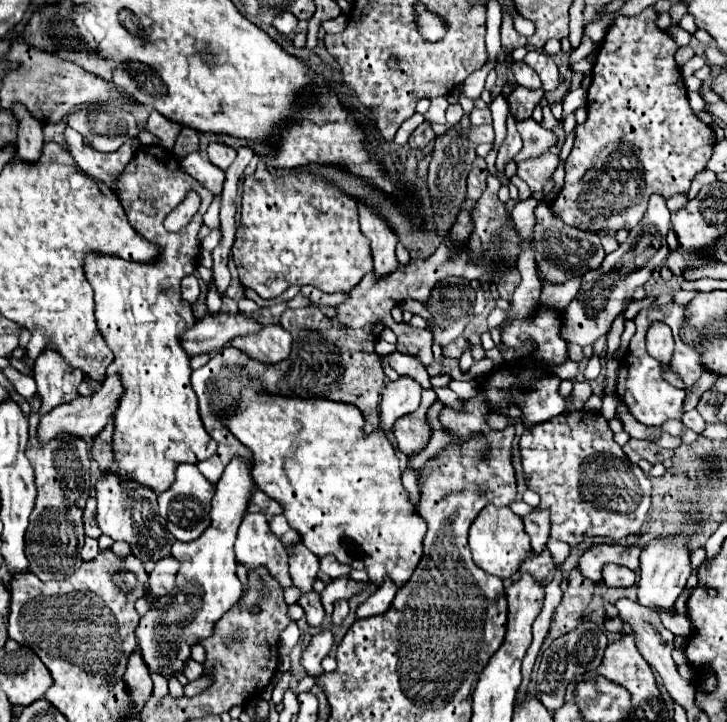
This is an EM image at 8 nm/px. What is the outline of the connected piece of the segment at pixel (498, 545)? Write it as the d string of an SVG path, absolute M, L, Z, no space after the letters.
M486 505L478 517L474 519L470 527L470 537L468 537L468 547L472 551L474 563L484 569L490 575L496 575L500 579L512 577L520 569L522 557L530 551L530 537L524 531L522 519L510 511L510 507L494 507Z

